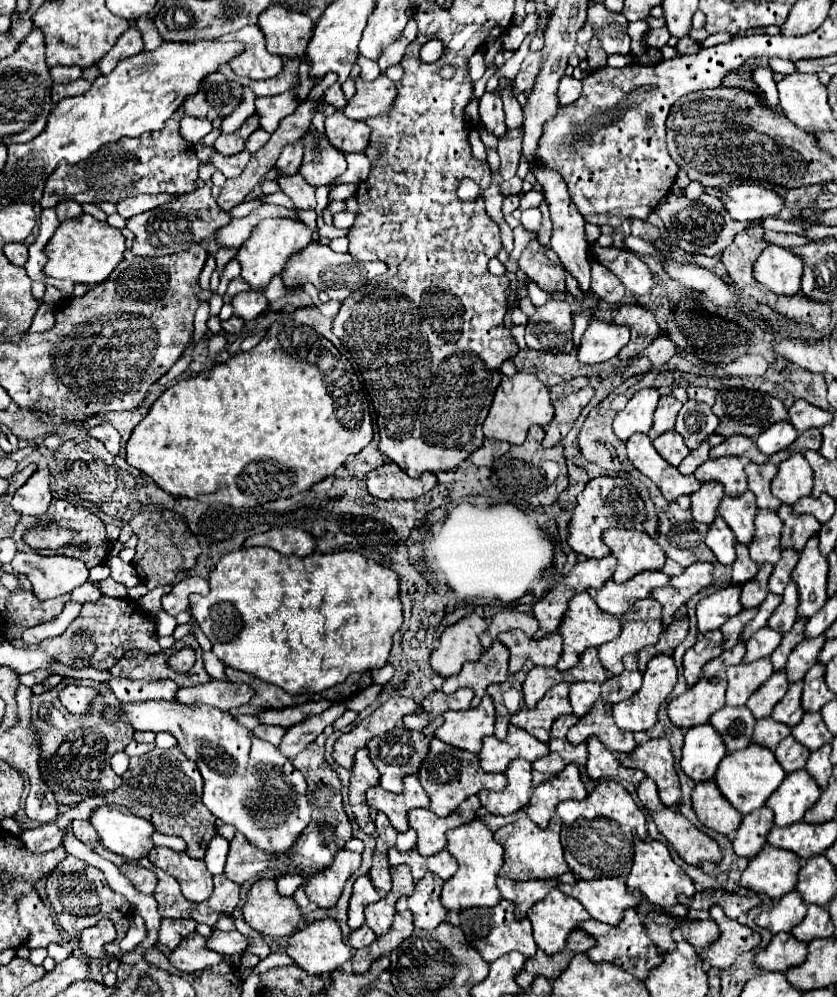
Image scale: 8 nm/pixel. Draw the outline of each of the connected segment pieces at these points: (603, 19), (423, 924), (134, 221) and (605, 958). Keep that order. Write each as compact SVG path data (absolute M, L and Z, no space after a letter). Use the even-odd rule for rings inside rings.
M589 2L587 24L593 26L593 32L607 54L629 54L629 22L623 14L609 12L599 2Z
M433 872L425 874L415 884L415 892L397 902L397 910L411 910L413 924L417 928L423 928L423 930L437 928L437 924L441 924L447 916L447 910L441 908L441 902L439 902L441 886L443 886L443 880L437 874Z
M201 186L193 194L179 196L177 200L171 200L169 204L163 204L161 208L129 218L127 228L135 234L131 252L139 256L165 256L173 252L183 252L187 246L203 242L215 232L215 228L221 228L229 222L231 222L231 214L223 212L217 206L217 202L211 196L211 188Z
M629 908L629 912L625 912L621 924L617 924L617 926L609 926L609 924L597 922L597 920L587 920L587 922L579 924L579 928L585 930L589 936L593 936L597 940L597 946L591 948L589 954L587 954L595 964L609 962L613 966L619 966L625 972L631 972L639 980L645 980L649 970L657 968L661 964L661 960L663 960L663 954L649 940L649 934L645 932L645 926L643 926L639 914L635 910L631 910L631 908Z

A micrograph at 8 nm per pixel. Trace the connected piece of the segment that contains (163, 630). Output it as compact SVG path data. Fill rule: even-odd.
M159 610L159 612L153 616L153 620L155 620L155 624L157 624L157 632L159 632L159 636L171 636L173 628L177 626L175 618L169 616L165 610Z

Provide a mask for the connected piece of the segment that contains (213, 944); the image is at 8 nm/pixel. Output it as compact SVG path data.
M237 930L231 932L213 932L213 936L207 940L207 946L221 954L243 954L249 946L249 938L243 936Z

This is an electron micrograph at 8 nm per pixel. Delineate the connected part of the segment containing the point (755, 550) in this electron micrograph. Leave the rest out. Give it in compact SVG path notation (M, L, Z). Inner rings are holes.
M765 508L757 510L755 540L753 544L749 544L751 558L757 564L763 564L763 562L775 564L781 558L781 546L779 546L781 526L783 522L779 520L777 512L765 512Z

